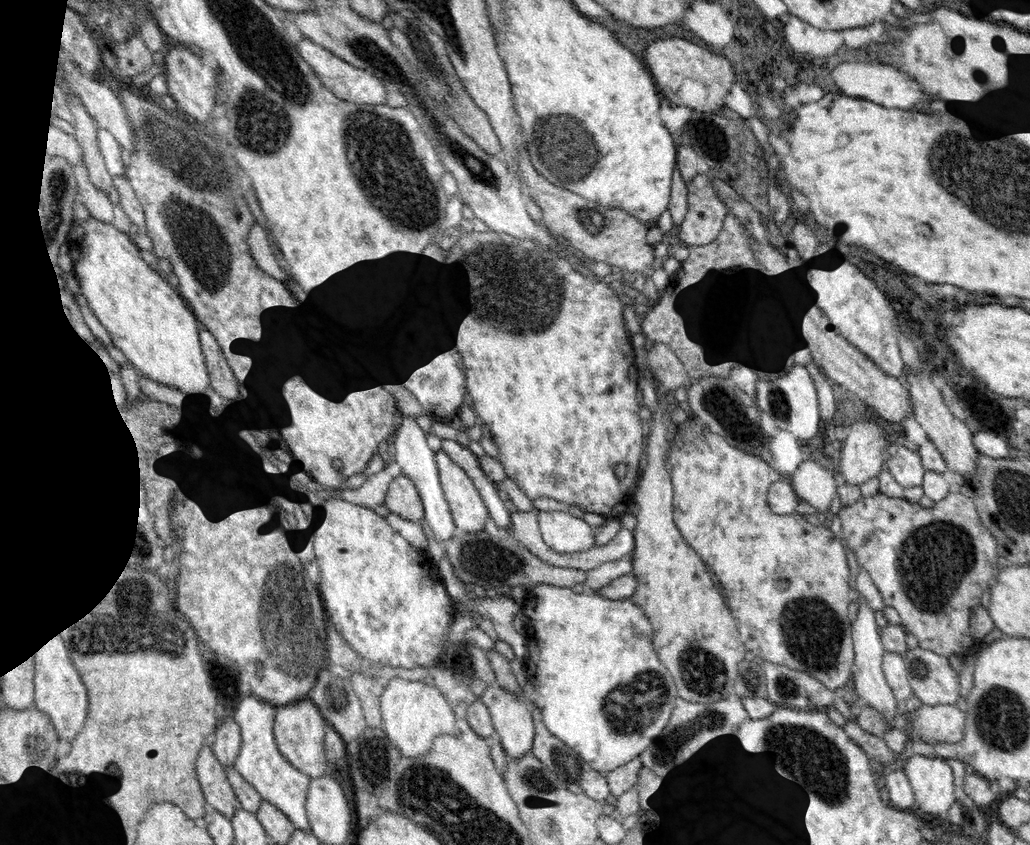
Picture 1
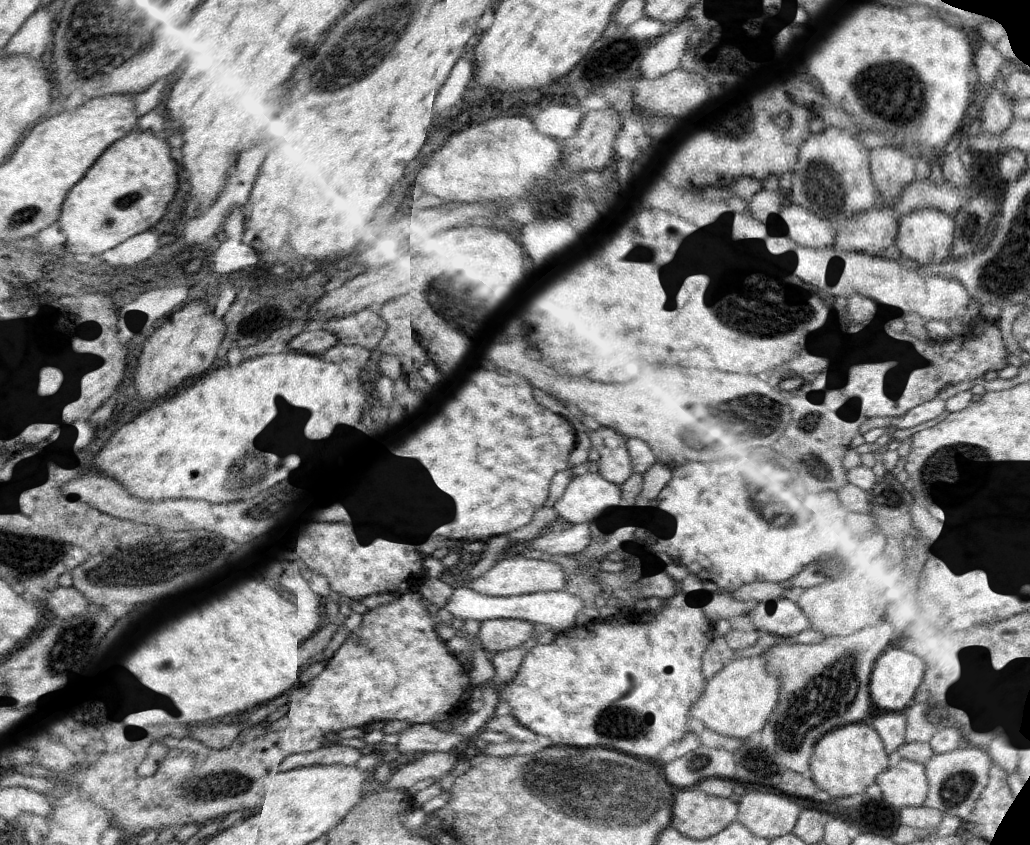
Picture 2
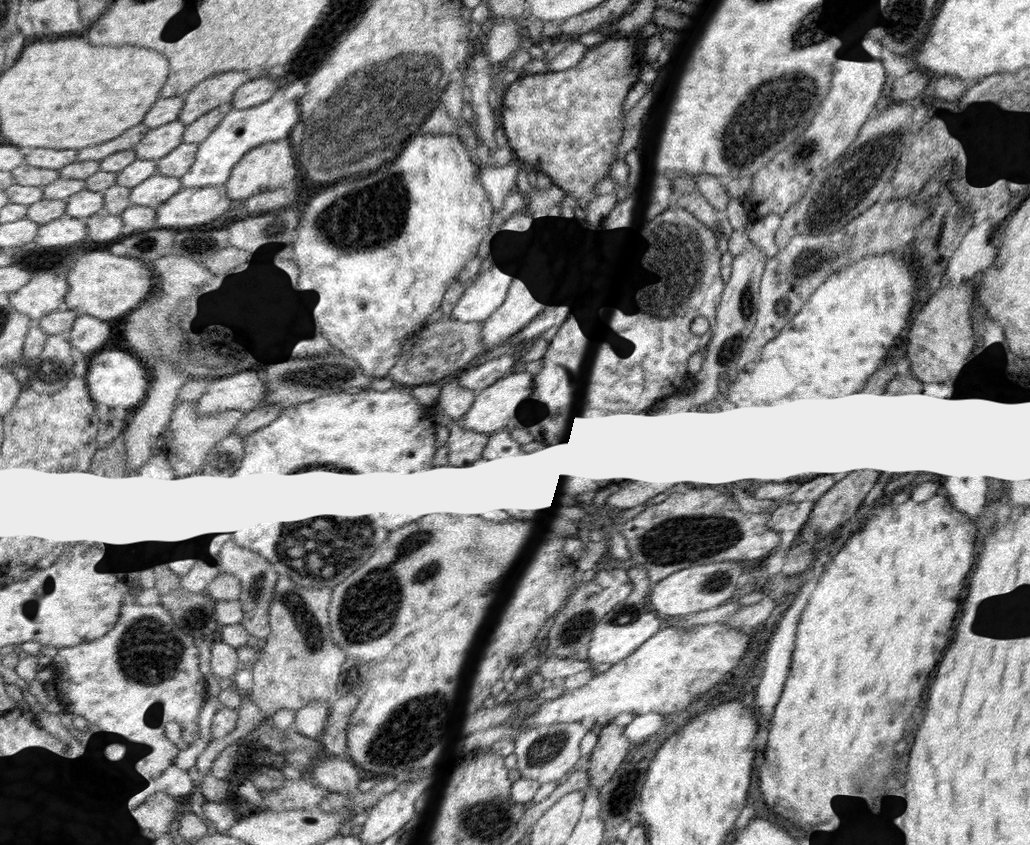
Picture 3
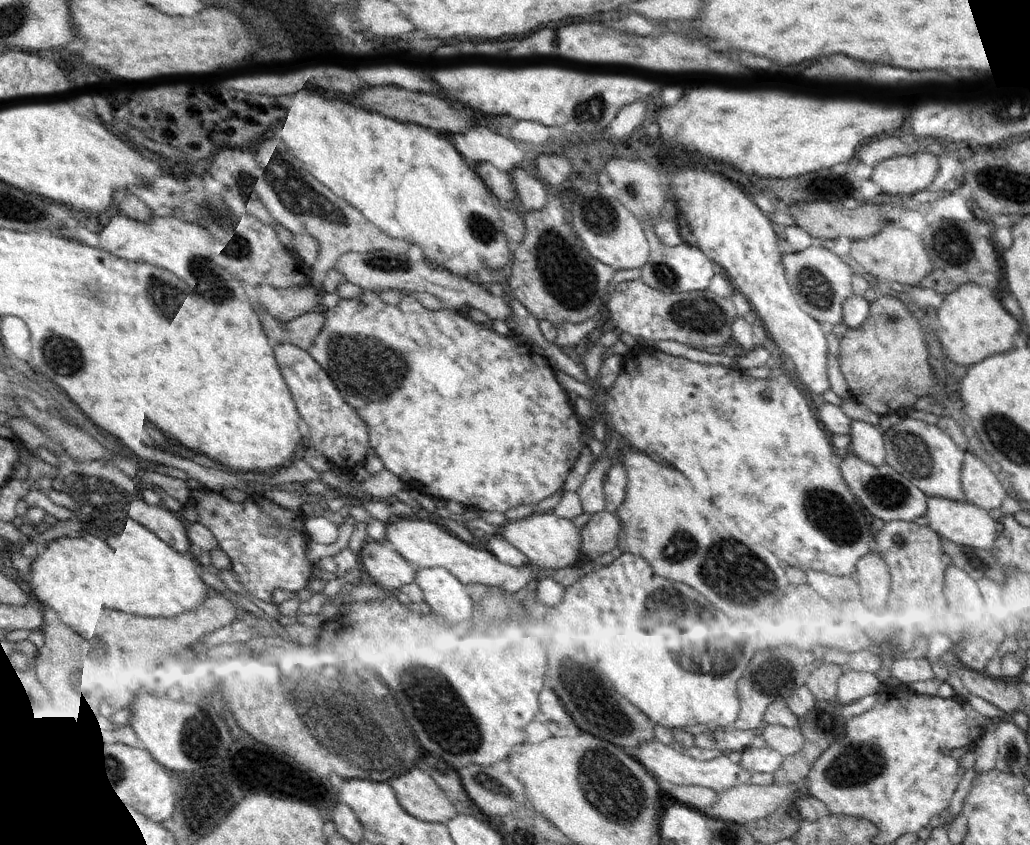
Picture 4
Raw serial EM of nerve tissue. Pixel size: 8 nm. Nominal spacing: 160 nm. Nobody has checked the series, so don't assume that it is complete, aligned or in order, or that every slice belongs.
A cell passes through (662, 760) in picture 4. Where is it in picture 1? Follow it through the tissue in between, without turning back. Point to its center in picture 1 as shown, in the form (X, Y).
(512, 717)

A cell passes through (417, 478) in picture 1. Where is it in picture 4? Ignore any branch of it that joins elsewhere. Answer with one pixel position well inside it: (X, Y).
(441, 588)

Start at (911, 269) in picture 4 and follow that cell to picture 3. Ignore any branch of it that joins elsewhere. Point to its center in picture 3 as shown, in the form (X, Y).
(554, 829)

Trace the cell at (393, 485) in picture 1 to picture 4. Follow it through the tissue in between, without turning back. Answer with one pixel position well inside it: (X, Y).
(381, 564)

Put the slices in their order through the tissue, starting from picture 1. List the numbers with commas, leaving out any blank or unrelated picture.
1, 2, 3, 4

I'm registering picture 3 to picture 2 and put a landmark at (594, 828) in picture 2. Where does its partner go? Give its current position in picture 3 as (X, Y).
(351, 73)

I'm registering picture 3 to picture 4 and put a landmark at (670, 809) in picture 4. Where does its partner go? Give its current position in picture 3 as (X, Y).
(156, 383)

